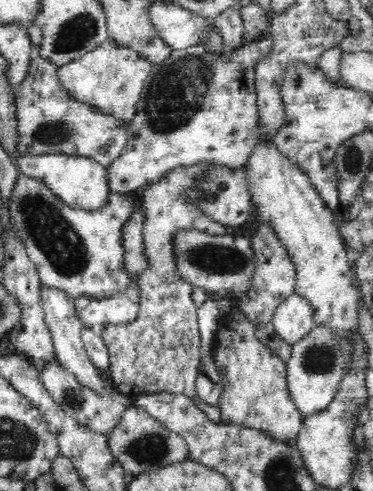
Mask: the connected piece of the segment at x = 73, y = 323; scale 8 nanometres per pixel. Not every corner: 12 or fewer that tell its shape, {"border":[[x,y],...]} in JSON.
{"border":[[40,282],[40,302],[60,365],[82,384],[98,379],[82,322],[65,291]]}

